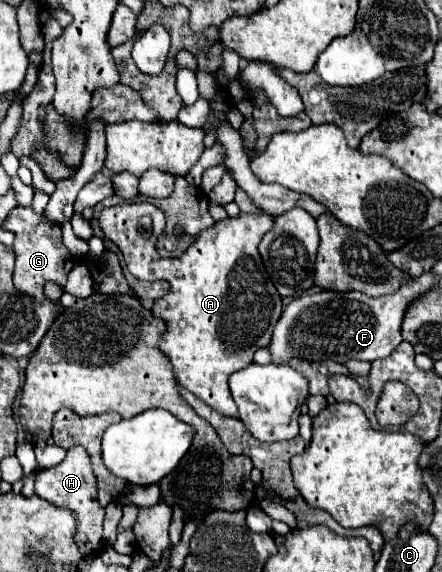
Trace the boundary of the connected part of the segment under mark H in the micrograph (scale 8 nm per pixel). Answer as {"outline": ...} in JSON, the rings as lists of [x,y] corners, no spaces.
{"outline":[[[71,446],[67,450],[67,456],[61,464],[53,468],[41,468],[35,472],[35,494],[43,500],[51,500],[51,504],[61,508],[71,508],[77,516],[77,546],[83,556],[95,556],[103,548],[103,516],[105,508],[97,502],[97,486],[95,486],[95,474],[91,470],[89,454],[83,450],[83,446]]]}

